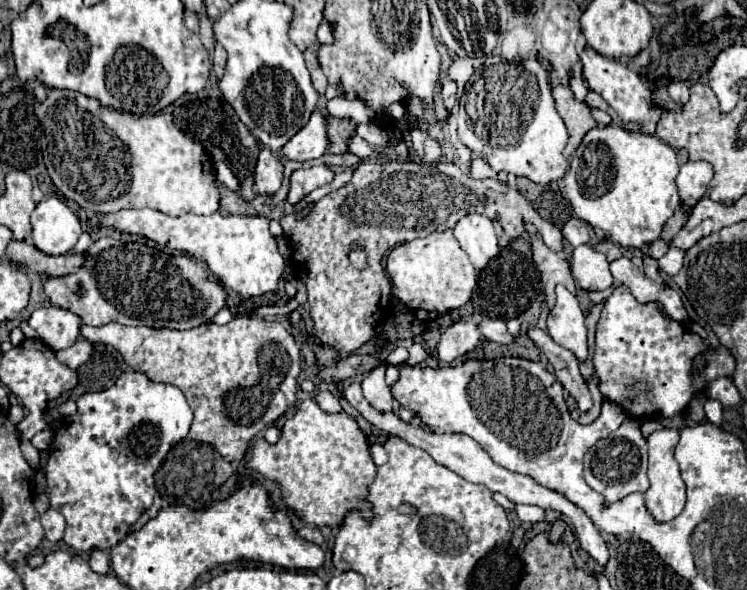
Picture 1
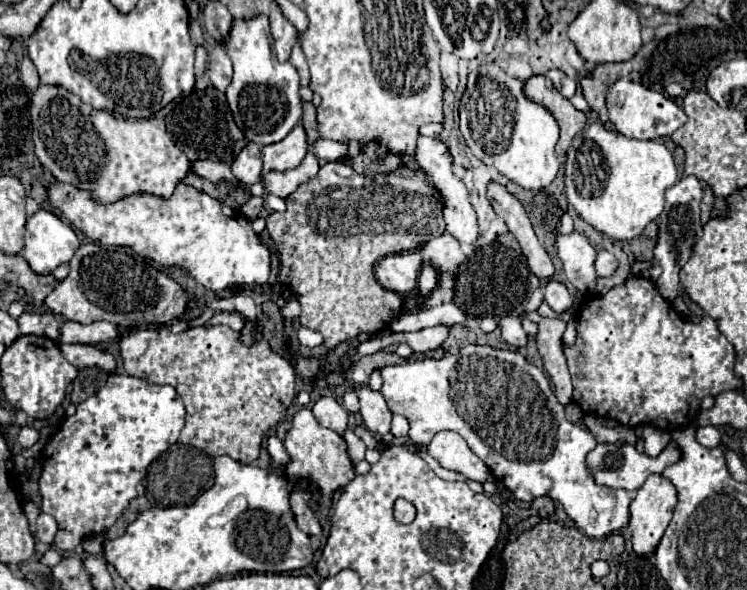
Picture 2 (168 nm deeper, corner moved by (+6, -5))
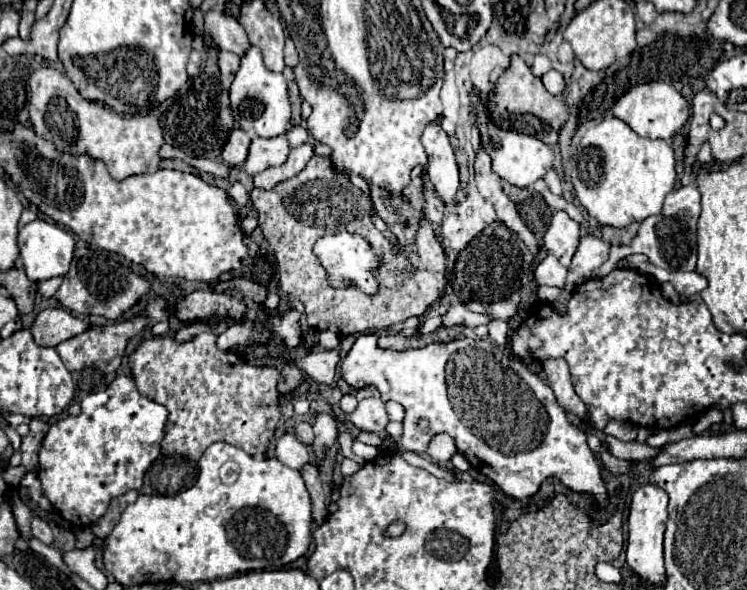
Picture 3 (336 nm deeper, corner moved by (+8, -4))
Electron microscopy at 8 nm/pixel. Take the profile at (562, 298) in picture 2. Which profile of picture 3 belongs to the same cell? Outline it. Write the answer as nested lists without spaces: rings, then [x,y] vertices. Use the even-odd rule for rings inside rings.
[[[547,255],[547,259],[543,259],[537,269],[535,269],[535,279],[539,285],[549,285],[549,287],[557,287],[563,289],[565,281],[567,281],[567,269],[557,261],[555,255]]]

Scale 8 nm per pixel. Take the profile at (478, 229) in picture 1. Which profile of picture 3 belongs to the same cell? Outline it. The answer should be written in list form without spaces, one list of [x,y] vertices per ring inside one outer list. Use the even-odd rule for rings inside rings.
[[[427,125],[421,135],[421,143],[427,151],[427,175],[433,189],[445,207],[455,207],[455,195],[459,191],[459,167],[455,153],[449,145],[447,133],[437,125]]]

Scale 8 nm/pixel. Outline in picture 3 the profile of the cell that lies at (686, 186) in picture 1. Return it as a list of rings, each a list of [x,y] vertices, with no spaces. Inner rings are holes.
[[[697,185],[679,187],[679,189],[673,189],[671,193],[667,193],[661,213],[651,215],[641,223],[639,233],[631,245],[613,247],[609,261],[603,263],[597,271],[593,271],[593,277],[601,279],[601,277],[609,275],[617,267],[617,261],[621,261],[623,257],[627,257],[631,253],[645,253],[653,265],[659,265],[667,271],[693,271],[695,263],[697,263],[695,235],[697,235],[697,219],[701,213],[699,201],[701,201],[701,193],[699,193]]]

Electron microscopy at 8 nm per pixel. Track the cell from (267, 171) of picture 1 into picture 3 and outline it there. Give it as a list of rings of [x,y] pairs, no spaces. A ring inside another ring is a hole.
[[[233,129],[221,153],[223,163],[227,163],[229,167],[241,167],[247,161],[249,145],[251,145],[251,137],[243,129]]]

